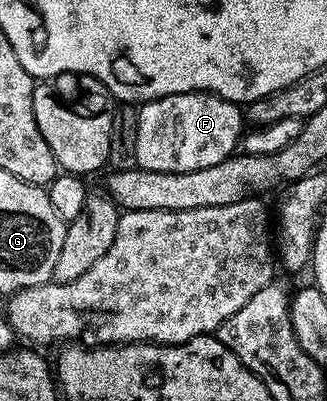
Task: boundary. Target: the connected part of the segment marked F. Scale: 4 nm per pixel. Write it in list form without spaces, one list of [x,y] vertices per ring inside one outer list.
[[[176,93],[146,101],[137,110],[137,165],[164,173],[199,171],[234,156],[243,137],[243,109],[218,93]]]

